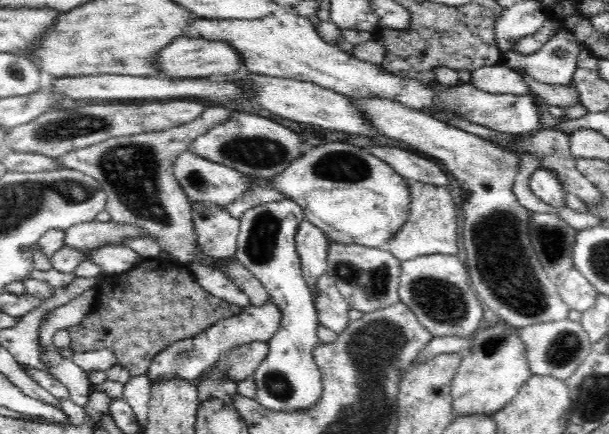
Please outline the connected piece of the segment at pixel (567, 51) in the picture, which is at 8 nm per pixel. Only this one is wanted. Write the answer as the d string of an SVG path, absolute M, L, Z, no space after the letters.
M565 27L557 31L557 35L553 36L545 45L541 46L533 54L521 54L519 52L507 52L502 56L502 63L507 67L511 67L515 71L524 71L526 75L541 81L541 83L567 85L573 79L576 67L577 56L580 50L581 42L579 42L573 32Z

